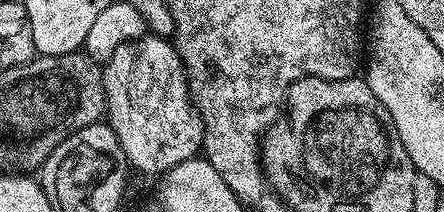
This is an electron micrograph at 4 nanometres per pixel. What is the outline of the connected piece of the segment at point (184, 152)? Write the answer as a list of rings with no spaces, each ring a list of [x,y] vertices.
[[[149,32],[144,38],[119,44],[104,63],[103,73],[107,125],[123,144],[125,158],[136,173],[160,176],[202,153],[203,120],[189,95],[183,60],[170,39]]]

